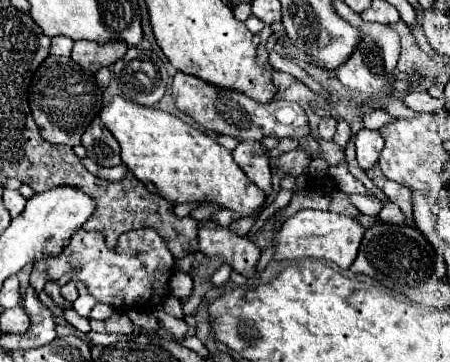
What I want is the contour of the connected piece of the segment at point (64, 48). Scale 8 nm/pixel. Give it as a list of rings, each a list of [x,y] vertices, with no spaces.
[[[53,37],[51,39],[51,49],[49,53],[51,55],[69,55],[71,53],[71,47],[73,47],[73,41],[69,37]]]

